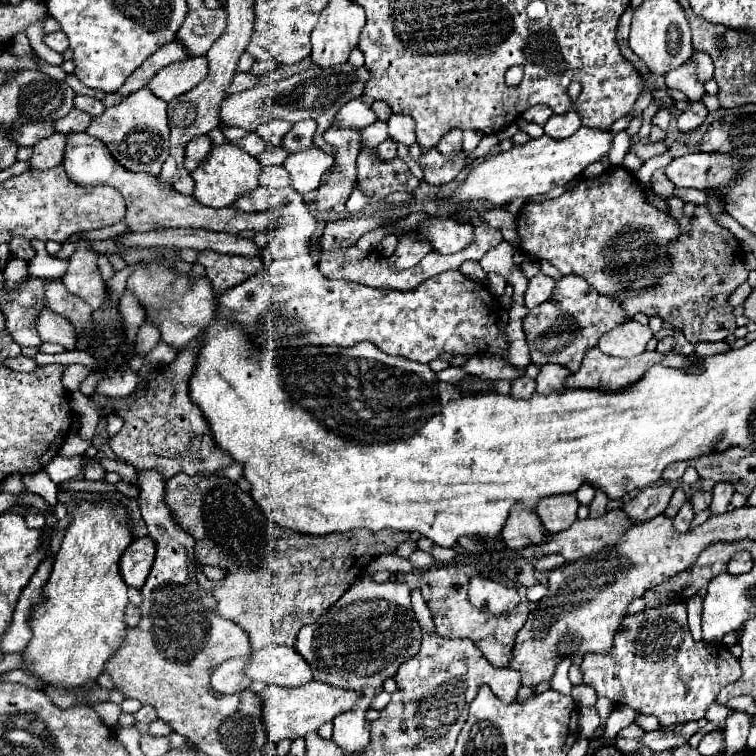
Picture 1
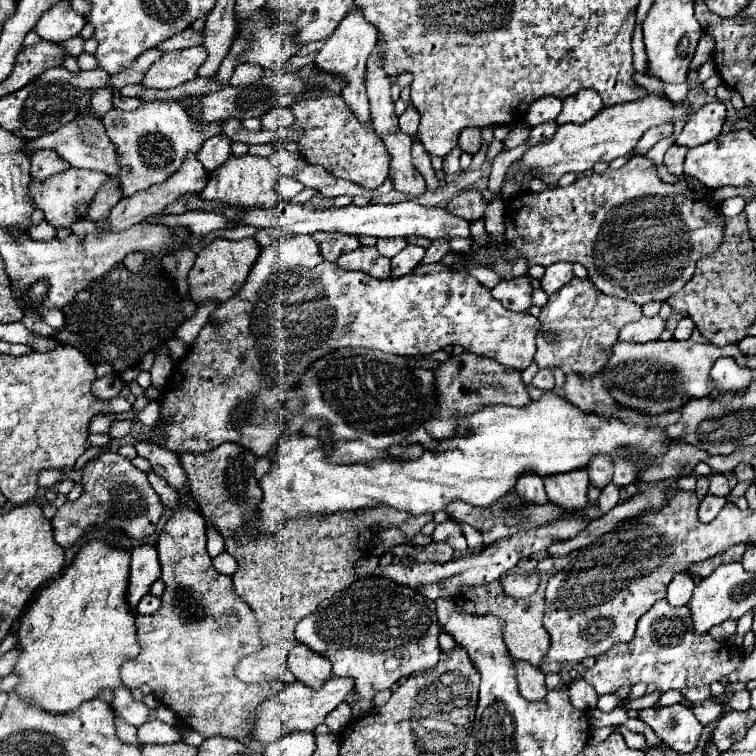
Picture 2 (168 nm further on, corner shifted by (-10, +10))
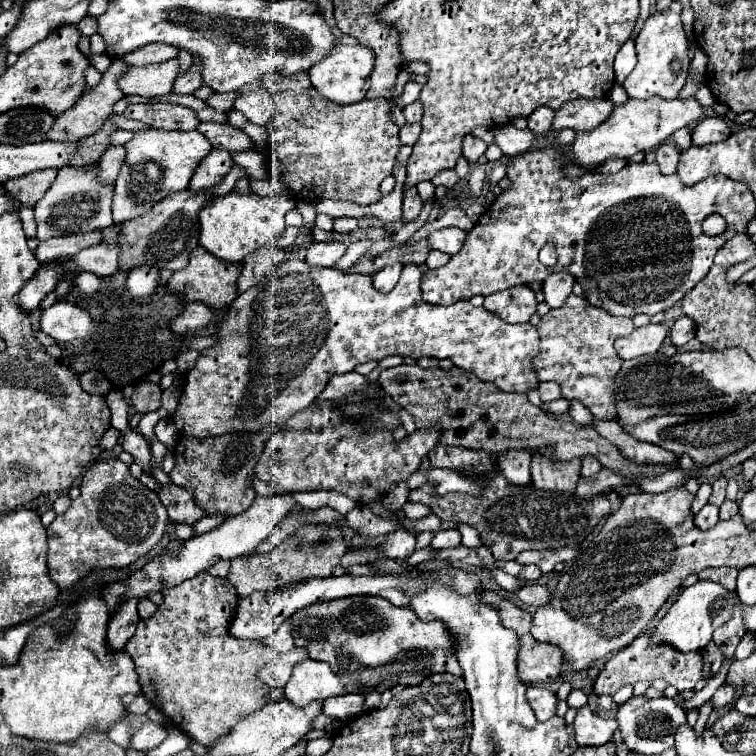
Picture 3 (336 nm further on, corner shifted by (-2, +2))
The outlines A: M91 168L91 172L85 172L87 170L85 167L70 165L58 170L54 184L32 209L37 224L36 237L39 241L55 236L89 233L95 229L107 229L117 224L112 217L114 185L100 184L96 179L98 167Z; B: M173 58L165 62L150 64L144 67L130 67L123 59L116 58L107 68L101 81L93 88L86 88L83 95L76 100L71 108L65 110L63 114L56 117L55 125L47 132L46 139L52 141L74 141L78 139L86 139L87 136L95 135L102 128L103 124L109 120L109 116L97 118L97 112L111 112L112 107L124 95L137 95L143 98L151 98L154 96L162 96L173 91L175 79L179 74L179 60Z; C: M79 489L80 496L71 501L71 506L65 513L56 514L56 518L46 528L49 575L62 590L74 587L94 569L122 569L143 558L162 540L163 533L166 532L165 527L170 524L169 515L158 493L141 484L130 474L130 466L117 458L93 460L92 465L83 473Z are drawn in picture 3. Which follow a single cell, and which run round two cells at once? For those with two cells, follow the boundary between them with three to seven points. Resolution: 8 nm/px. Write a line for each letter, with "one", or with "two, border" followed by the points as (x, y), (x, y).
A: one
B: two, border (130, 67), (118, 80), (118, 87), (124, 94)
C: one

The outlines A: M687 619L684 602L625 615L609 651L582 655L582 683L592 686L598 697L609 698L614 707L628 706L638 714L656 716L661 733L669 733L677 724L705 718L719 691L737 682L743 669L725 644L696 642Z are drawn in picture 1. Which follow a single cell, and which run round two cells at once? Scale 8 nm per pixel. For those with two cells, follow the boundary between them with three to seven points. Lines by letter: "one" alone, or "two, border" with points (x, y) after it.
A: one

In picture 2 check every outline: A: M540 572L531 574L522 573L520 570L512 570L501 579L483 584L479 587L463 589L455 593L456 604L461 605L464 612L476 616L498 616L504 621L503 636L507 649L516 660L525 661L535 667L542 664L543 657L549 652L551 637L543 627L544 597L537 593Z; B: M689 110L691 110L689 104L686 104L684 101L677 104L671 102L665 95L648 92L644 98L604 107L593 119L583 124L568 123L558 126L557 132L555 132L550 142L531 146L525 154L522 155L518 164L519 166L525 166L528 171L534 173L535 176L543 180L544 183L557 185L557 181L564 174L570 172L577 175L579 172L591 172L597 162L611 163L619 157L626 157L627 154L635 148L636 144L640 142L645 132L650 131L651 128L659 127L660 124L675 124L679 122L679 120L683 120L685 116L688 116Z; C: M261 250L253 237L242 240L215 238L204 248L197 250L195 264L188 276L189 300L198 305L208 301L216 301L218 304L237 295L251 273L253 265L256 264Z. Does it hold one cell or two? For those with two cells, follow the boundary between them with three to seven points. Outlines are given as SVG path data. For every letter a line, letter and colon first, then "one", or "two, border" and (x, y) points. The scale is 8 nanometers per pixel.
A: two, border (500, 579), (503, 590), (515, 598), (524, 597), (536, 591)
B: one
C: one

